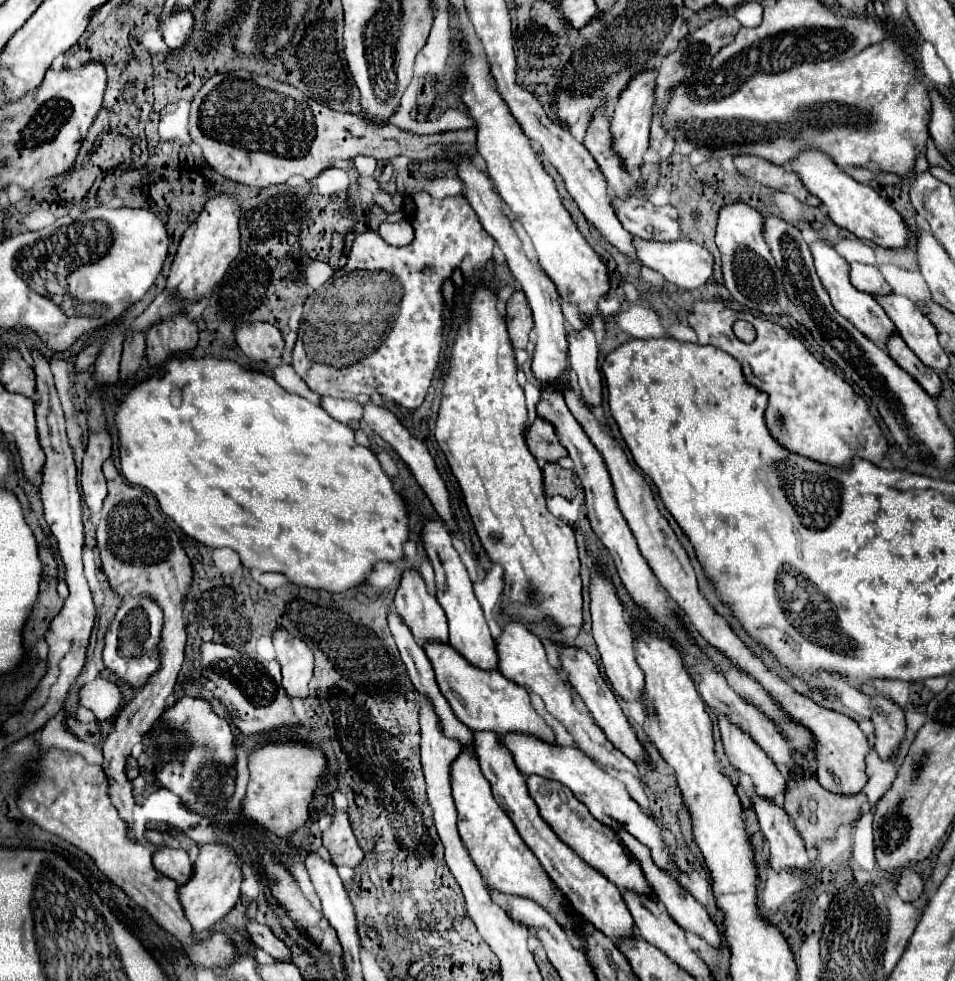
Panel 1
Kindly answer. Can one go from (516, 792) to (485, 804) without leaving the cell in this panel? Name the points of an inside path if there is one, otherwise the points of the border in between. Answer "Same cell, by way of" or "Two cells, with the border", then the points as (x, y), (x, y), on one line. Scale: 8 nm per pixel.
Two cells, with the border (479, 765), (483, 775), (491, 783), (495, 801), (507, 813), (509, 819), (513, 821), (513, 825), (517, 828), (519, 834)

